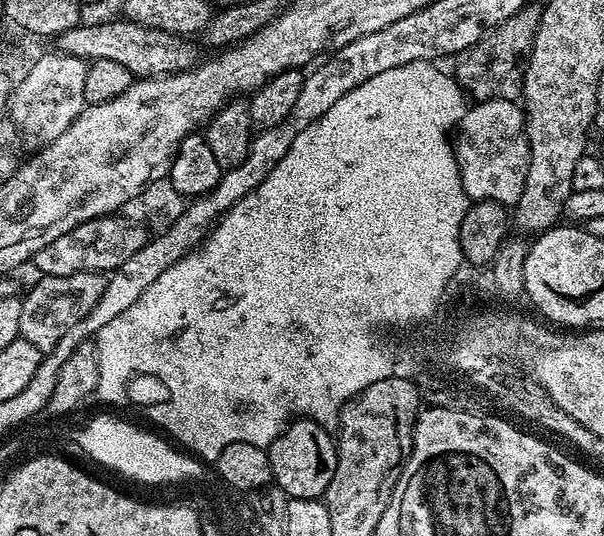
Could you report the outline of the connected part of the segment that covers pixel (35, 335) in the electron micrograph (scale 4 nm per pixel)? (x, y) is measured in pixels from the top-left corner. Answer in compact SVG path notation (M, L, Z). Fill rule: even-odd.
M80 271L76 275L42 275L37 279L39 281L27 291L26 297L24 293L21 298L18 335L45 355L60 343L60 339L64 339L72 327L76 327L76 323L80 323L80 319L84 319L84 315L88 315L88 311L92 311L92 307L96 307L100 295L104 295L107 274Z

